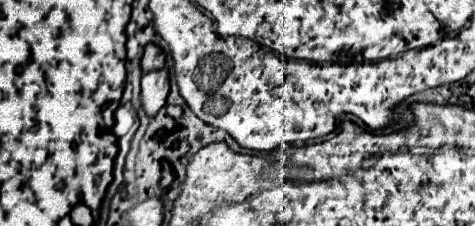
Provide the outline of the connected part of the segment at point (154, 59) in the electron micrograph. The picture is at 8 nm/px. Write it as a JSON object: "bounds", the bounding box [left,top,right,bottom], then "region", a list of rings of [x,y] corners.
{"bounds":[140,44,164,72],"region":[[[148,44],[144,48],[144,54],[142,54],[142,60],[140,60],[140,66],[142,66],[142,72],[152,72],[152,70],[162,70],[164,68],[164,52],[154,46],[154,44]]]}

